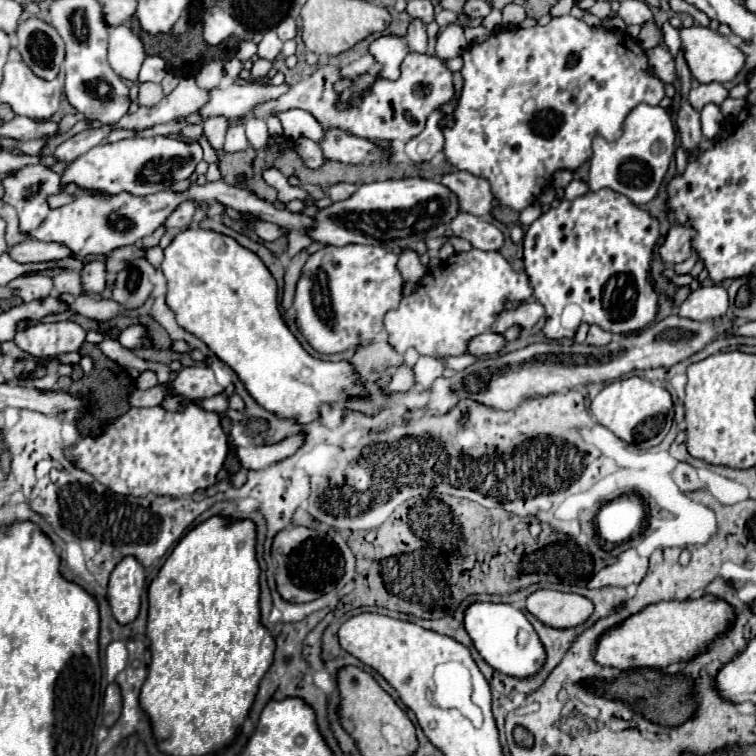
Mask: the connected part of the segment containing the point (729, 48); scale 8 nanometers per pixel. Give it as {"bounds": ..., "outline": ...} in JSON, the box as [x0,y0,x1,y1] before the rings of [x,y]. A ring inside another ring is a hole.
{"bounds":[680,25,744,83],"outline":[[[694,25],[690,29],[680,29],[680,37],[682,37],[682,49],[684,49],[684,55],[686,55],[686,61],[688,61],[688,67],[692,71],[692,75],[700,81],[700,83],[726,83],[726,81],[732,81],[744,67],[744,53],[732,45],[730,39],[722,37],[720,33],[708,29],[708,27],[700,27],[700,25]]]}

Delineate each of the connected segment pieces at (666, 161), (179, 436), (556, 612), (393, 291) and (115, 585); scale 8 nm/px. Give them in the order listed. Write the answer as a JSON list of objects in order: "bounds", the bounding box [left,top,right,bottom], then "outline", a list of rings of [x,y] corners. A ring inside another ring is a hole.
[{"bounds":[588,103,676,205],"outline":[[[646,103],[638,105],[628,115],[624,123],[624,133],[614,143],[608,143],[602,137],[594,139],[592,143],[594,155],[590,159],[590,183],[588,183],[590,191],[610,187],[616,193],[626,195],[636,205],[652,201],[674,157],[674,147],[676,147],[676,131],[666,109]]]},{"bounds":[68,403,228,497],"outline":[[[190,403],[182,413],[166,411],[160,405],[138,409],[132,407],[120,419],[116,419],[100,437],[82,437],[76,447],[68,451],[68,457],[84,471],[94,475],[102,485],[120,495],[168,495],[182,497],[192,495],[196,489],[206,489],[216,483],[216,475],[228,453],[228,437],[222,431],[220,415],[200,409],[196,403]]]},{"bounds":[526,589,594,629],"outline":[[[538,589],[526,599],[526,609],[546,627],[572,629],[592,615],[594,605],[590,599],[576,593]]]},{"bounds":[296,245,402,355],"outline":[[[346,245],[322,247],[312,253],[296,285],[296,323],[306,341],[324,355],[342,353],[368,343],[382,331],[386,311],[396,309],[402,299],[402,277],[396,269],[398,255],[384,247]]]},{"bounds":[108,555,146,623],"outline":[[[132,555],[124,557],[112,571],[108,583],[108,601],[116,621],[130,623],[140,609],[140,595],[144,589],[146,571]]]}]

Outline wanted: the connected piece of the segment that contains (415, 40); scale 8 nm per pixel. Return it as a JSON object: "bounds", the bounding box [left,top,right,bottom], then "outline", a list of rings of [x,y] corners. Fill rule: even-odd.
{"bounds":[408,19,426,53],"outline":[[[414,19],[412,25],[408,27],[408,43],[410,43],[410,51],[414,53],[426,53],[426,27],[422,21]]]}

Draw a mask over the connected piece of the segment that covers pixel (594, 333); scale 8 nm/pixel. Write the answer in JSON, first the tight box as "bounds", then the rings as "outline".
{"bounds":[586,325,612,347],"outline":[[[592,325],[592,327],[588,329],[588,337],[586,337],[586,345],[594,345],[594,347],[602,347],[602,345],[606,345],[606,343],[610,343],[610,341],[612,341],[612,333],[608,333],[608,331],[600,329],[598,325]]]}

